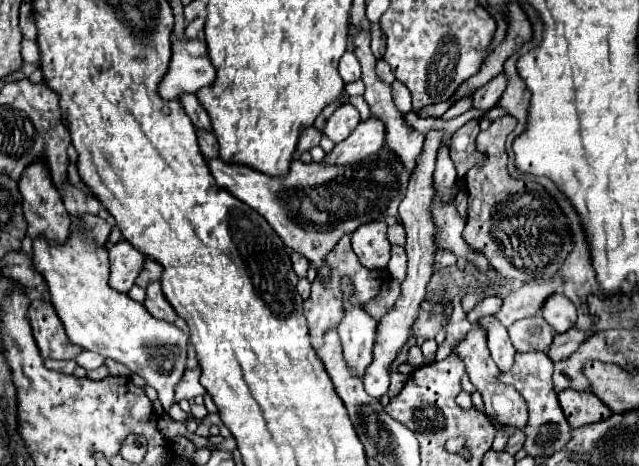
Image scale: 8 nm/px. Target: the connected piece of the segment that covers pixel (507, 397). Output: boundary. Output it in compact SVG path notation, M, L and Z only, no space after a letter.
M476 322L472 324L470 332L466 334L464 340L460 340L460 344L456 344L452 348L452 354L458 354L458 358L462 358L464 366L466 366L466 374L470 378L470 382L474 384L474 388L482 394L484 398L484 408L486 408L486 414L502 424L508 424L508 426L516 426L516 428L524 428L526 420L528 420L528 408L526 408L526 402L524 398L514 390L514 386L506 386L502 382L498 382L498 366L494 364L494 360L490 358L490 352L488 352L488 346L486 346L486 330L482 330L482 324Z

